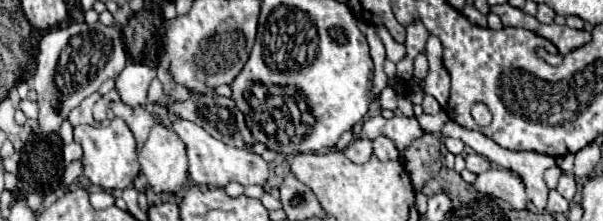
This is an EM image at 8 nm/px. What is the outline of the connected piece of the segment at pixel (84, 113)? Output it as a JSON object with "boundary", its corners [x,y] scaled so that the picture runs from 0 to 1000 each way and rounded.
{"boundary":[[[153,425],[153,434],[146,434],[129,489],[123,489],[119,507],[116,507],[116,525],[113,525],[113,552],[119,561],[119,570],[133,570],[133,561],[146,561],[146,552],[156,552],[156,534],[153,534],[153,480],[156,480],[156,462],[163,452],[163,425]]]}

